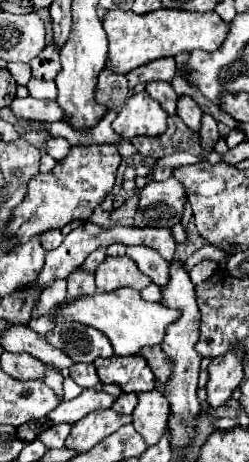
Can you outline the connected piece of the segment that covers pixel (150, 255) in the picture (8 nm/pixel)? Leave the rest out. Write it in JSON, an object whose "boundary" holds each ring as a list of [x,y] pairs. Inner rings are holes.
{"boundary":[[[130,245],[126,247],[126,255],[134,259],[138,269],[152,279],[158,287],[168,283],[168,261],[154,249],[146,249],[146,245]]]}

